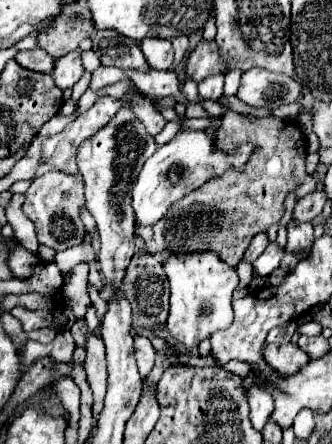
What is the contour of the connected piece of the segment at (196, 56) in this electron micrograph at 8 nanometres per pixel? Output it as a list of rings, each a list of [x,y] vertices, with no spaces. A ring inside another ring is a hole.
[[[202,40],[186,62],[186,76],[202,82],[210,74],[222,74],[226,68],[224,60],[218,56],[218,46],[214,42]]]

